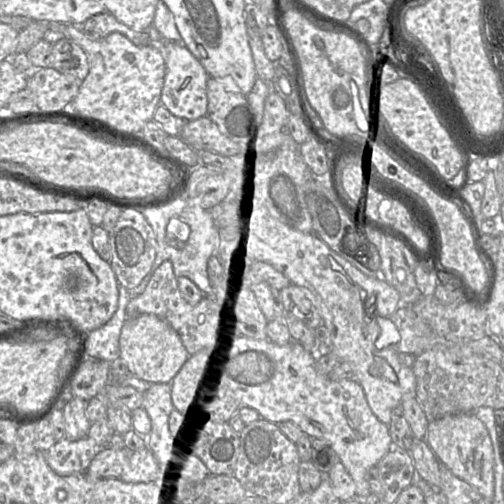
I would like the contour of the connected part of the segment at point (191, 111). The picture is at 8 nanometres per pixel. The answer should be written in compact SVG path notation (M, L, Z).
M162 40L162 55L165 59L166 72L160 105L163 105L173 115L186 121L207 116L207 82L210 76L204 67L182 42Z

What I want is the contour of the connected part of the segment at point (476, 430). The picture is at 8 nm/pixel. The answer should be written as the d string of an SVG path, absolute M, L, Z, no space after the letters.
M461 413L430 420L425 440L449 471L474 487L491 503L495 491L495 449L486 425L479 418L473 413Z

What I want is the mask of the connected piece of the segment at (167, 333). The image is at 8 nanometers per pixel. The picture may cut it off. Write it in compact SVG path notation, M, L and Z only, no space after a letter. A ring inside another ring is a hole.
M140 314L125 321L119 352L119 359L129 373L151 384L170 383L190 357L178 333L154 314Z

